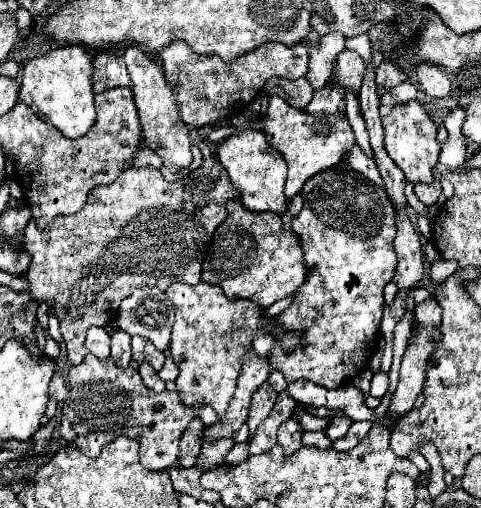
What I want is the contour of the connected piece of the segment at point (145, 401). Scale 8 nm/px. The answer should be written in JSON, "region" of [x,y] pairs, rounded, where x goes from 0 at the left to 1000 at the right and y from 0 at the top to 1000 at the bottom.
{"region":[[[181,697],[164,720],[143,728],[139,744],[143,776],[173,776],[168,787],[139,787],[131,795],[131,823],[143,839],[127,839],[127,858],[135,854],[143,870],[160,870],[160,878],[189,902],[202,902],[214,882],[239,866],[243,858],[268,858],[291,868],[291,909],[306,925],[343,925],[372,898],[372,866],[397,831],[412,821],[424,837],[437,839],[453,827],[447,807],[435,797],[412,811],[389,803],[380,787],[372,787],[372,772],[318,772],[306,764],[277,724],[247,724],[231,705],[206,709],[193,697]]]}

